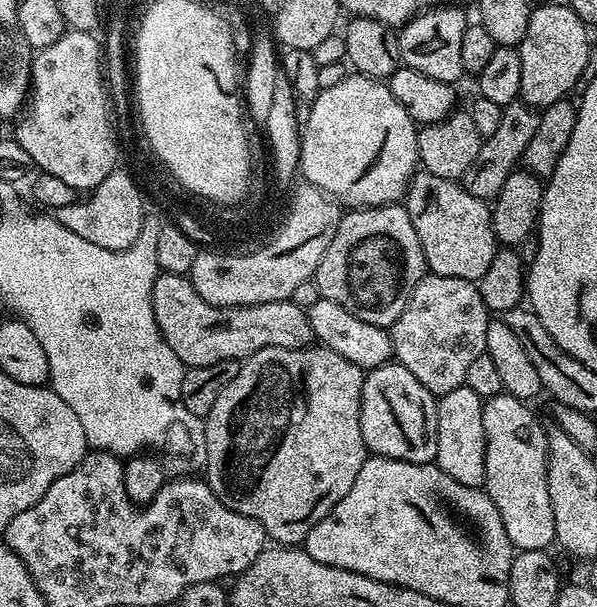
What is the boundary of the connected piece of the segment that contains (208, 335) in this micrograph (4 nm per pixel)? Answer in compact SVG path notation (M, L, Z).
M161 273L154 281L152 304L154 321L158 321L166 345L178 353L185 368L227 359L243 361L267 347L302 349L314 343L307 310L294 305L291 299L253 307L215 307L194 293L191 278Z

